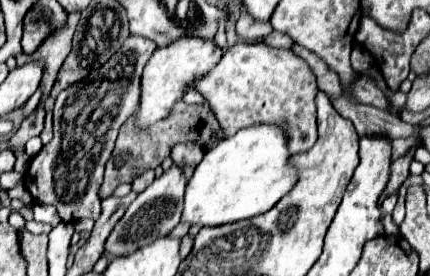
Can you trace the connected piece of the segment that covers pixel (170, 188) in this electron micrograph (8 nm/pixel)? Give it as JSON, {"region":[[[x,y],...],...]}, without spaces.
{"region":[[[171,166],[167,172],[163,172],[163,176],[155,178],[153,184],[149,184],[135,200],[133,204],[127,208],[127,212],[123,214],[123,218],[115,224],[115,228],[111,230],[107,242],[105,242],[105,254],[111,258],[117,256],[129,256],[133,252],[137,252],[139,248],[155,242],[161,236],[167,236],[181,218],[181,210],[183,210],[183,192],[185,192],[185,176],[181,172],[179,166]]]}

